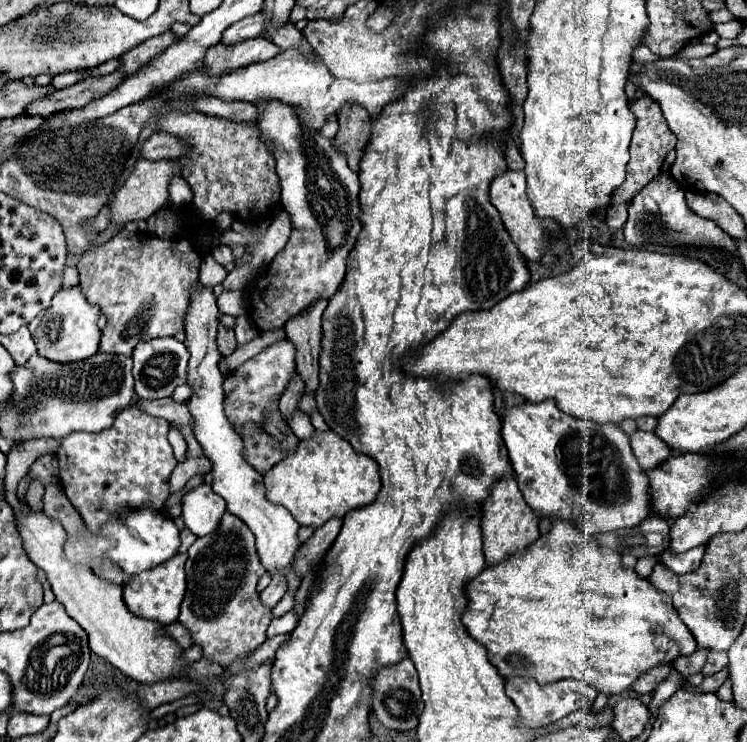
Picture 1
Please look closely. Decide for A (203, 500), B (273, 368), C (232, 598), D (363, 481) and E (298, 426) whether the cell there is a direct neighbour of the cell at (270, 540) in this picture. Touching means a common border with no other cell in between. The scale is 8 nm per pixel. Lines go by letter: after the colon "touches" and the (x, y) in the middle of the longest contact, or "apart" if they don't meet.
A: touches (220, 496)
B: touches (224, 407)
C: touches (253, 535)
D: touches (279, 503)
E: apart

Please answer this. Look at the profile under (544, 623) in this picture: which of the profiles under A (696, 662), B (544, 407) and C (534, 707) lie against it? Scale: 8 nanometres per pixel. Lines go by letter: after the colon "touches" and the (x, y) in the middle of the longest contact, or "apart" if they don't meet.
A: touches (685, 654)
B: touches (575, 526)
C: touches (555, 681)

